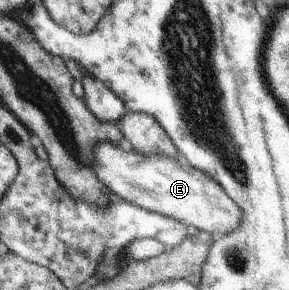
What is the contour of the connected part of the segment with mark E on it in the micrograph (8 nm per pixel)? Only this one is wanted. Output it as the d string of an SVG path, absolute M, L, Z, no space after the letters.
M122 139L118 145L98 143L93 148L92 162L99 180L114 197L176 219L184 223L189 230L201 231L203 235L213 237L226 236L242 223L241 208L230 198L221 185L216 184L205 173L186 164L181 157L169 159L165 155L142 155L128 147Z

